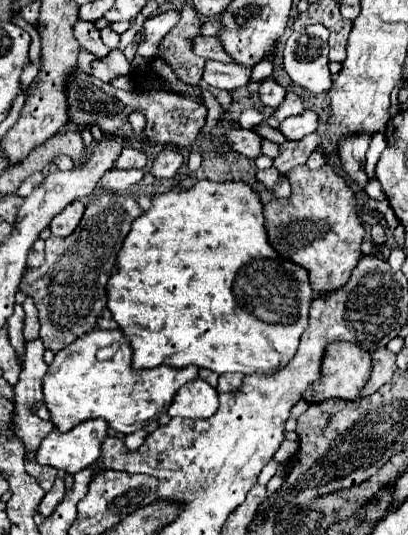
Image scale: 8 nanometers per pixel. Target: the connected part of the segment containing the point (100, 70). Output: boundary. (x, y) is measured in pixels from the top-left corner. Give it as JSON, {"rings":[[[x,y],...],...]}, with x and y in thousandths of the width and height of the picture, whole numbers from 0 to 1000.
{"rings":[[[272,95],[262,110],[252,114],[228,114],[228,140],[243,151],[272,151],[282,144],[297,140],[316,140],[316,114],[306,110],[306,103],[297,95]]]}

